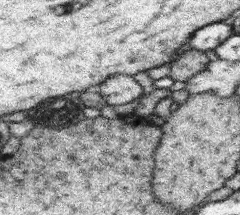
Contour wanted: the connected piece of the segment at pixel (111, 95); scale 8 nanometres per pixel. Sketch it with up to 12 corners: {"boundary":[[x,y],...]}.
{"boundary":[[112,75],[99,86],[112,105],[140,99],[144,87],[131,75]]}

